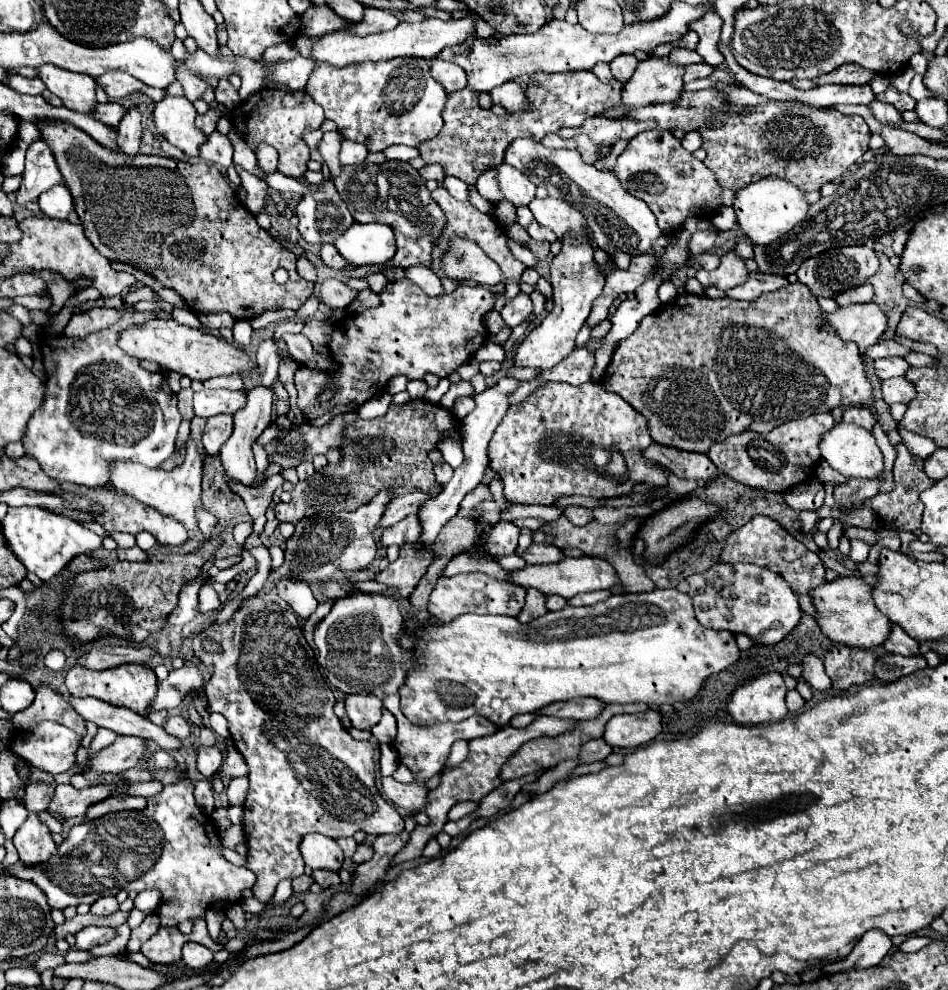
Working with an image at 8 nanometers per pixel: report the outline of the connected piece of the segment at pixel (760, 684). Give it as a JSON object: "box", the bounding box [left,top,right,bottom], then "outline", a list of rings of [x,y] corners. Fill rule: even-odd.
{"box":[727,672,789,724],"outline":[[[781,672],[759,674],[731,694],[727,710],[737,724],[777,722],[789,712],[785,706],[785,694],[787,686]]]}

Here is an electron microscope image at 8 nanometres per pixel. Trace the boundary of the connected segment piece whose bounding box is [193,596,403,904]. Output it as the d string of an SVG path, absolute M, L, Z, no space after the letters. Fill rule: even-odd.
M251 596L235 612L233 620L205 628L199 632L199 638L203 636L219 640L225 650L223 656L207 656L201 648L199 652L193 652L195 658L211 662L215 668L213 676L203 686L209 710L227 718L233 744L243 754L251 770L249 792L243 804L243 828L249 848L245 868L257 876L257 882L251 888L253 898L269 904L277 884L283 878L297 878L303 874L305 864L299 844L309 832L319 832L327 838L345 838L359 830L367 832L369 836L399 834L403 830L403 818L381 798L379 790L375 788L375 748L369 742L353 740L333 712L319 718L295 714L295 706L333 706L335 696L317 670L315 654L303 636L297 616L291 610L281 608L277 602L261 596ZM255 670L261 672L261 678L253 678Z

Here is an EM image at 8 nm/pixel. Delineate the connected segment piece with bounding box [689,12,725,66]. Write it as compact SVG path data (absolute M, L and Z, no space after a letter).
M707 12L693 24L689 24L693 32L699 34L699 44L697 44L697 54L703 56L703 60L711 66L721 66L723 64L723 54L717 50L717 40L721 34L721 18L715 12Z

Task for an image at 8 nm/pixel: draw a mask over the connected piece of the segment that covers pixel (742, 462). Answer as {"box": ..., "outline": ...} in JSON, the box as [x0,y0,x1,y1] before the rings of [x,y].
{"box":[709,412,833,492],"outline":[[[819,412],[809,418],[785,422],[767,434],[747,430],[741,436],[729,436],[727,440],[711,446],[709,458],[721,472],[751,488],[787,492],[789,488],[805,482],[809,472],[813,472],[813,468],[821,460],[819,444],[833,426],[833,416],[829,412]]]}

